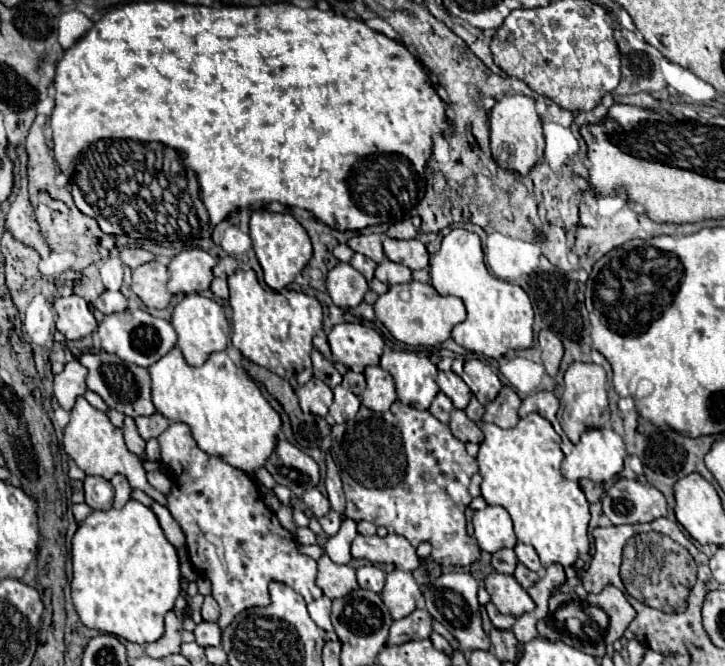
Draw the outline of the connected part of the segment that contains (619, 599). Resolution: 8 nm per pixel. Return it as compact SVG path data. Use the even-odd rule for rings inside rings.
M612 586L604 588L600 594L592 594L592 606L602 608L610 618L610 628L606 630L608 644L622 638L624 632L628 630L630 622L636 616L636 612L628 604L626 596L618 588L612 588Z

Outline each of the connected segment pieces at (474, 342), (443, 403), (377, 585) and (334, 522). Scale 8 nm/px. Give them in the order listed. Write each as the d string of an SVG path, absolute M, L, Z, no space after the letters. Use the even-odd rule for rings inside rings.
M464 228L450 230L442 238L440 250L430 256L430 282L440 296L458 296L466 306L468 318L456 324L452 330L454 342L462 348L498 360L508 348L518 350L534 344L534 310L528 294L520 286L498 280L486 270L478 234Z
M440 392L428 410L432 412L432 416L436 416L440 422L444 422L444 424L446 424L446 422L448 422L448 418L450 418L452 408L454 408L454 406L452 406L452 400L450 400L446 394L442 394L442 392Z
M368 564L368 566L358 568L356 574L358 574L358 584L360 584L360 588L364 588L364 590L372 590L372 592L376 592L376 594L382 592L386 574L384 574L380 568Z
M331 510L326 516L319 519L319 522L324 532L329 536L334 536L342 524L340 515L333 510Z

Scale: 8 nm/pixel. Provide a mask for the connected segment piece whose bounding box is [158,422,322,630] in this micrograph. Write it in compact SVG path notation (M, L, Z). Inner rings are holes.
M182 422L170 424L168 430L158 436L158 442L162 450L160 460L166 464L168 474L172 476L172 490L166 496L168 510L186 534L186 548L192 566L212 582L212 596L222 610L218 620L220 630L226 630L240 612L268 606L268 584L274 580L288 584L294 592L302 594L306 602L322 598L322 592L316 586L316 560L298 552L298 538L290 530L282 528L276 514L266 508L266 504L262 502L260 486L254 478L240 472L238 468L232 468L224 460L200 450L196 440L192 438L190 428Z

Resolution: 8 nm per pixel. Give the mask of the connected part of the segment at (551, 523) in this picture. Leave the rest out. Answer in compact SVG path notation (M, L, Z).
M532 412L526 418L520 418L510 430L498 428L496 424L484 424L482 432L486 436L478 452L478 466L484 478L482 498L488 504L506 508L512 516L518 542L534 546L542 566L556 562L564 568L572 566L580 554L590 550L590 504L578 482L566 480L560 474L564 458L560 450L562 440L552 424Z

